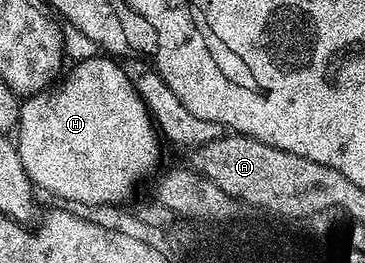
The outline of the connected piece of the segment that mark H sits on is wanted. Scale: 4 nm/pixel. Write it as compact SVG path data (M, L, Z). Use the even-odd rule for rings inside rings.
M99 55L92 59L79 61L73 66L74 70L70 74L67 72L53 87L33 93L25 98L18 107L18 124L16 126L16 144L20 163L24 163L24 171L28 171L28 179L39 190L51 193L54 197L63 197L66 201L75 201L78 205L118 205L121 201L126 201L134 193L134 188L149 175L159 168L158 160L162 157L162 145L158 129L155 128L151 120L150 111L144 99L141 98L135 85L135 78L129 77L118 65L119 62L110 55Z

